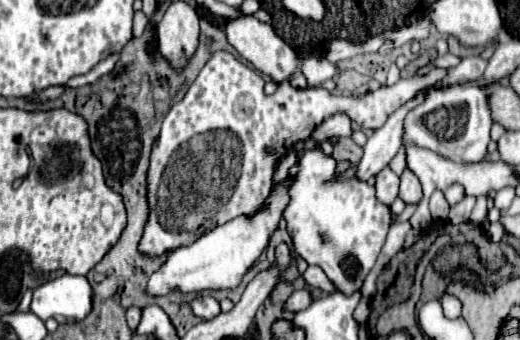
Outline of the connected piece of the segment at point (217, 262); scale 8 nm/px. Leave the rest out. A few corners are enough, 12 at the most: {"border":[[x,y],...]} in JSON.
{"border":[[286,180],[260,212],[168,254],[146,294],[234,290],[288,204]]}

